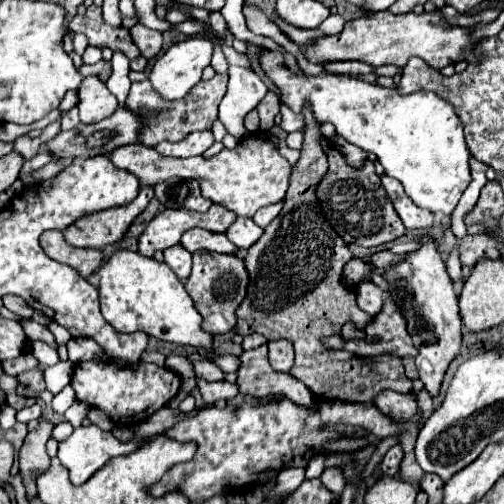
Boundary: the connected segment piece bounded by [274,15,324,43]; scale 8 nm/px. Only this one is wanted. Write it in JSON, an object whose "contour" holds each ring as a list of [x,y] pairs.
{"contour":[[[274,15],[274,21],[278,23],[278,27],[294,41],[294,43],[306,43],[306,41],[314,41],[314,39],[318,39],[318,37],[322,37],[324,33],[322,31],[308,31],[308,29],[298,29],[298,27],[292,27],[292,25],[286,25],[282,19],[278,19],[276,15]]]}

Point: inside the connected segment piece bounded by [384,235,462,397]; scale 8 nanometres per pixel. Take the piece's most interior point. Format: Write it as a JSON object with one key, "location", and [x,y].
{"location":[419,284]}

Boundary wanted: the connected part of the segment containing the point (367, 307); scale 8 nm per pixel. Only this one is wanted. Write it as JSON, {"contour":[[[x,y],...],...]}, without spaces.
{"contour":[[[362,281],[356,285],[356,303],[362,311],[366,311],[368,315],[376,315],[382,309],[384,303],[384,291],[374,285],[372,281]]]}

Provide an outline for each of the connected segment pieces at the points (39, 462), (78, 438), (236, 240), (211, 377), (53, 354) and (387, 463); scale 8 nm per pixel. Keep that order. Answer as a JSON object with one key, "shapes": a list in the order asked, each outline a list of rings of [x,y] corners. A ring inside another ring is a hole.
{"shapes":[[[[40,417],[38,427],[34,431],[28,431],[24,445],[20,449],[20,471],[22,471],[28,499],[30,499],[30,493],[36,493],[36,483],[34,479],[30,479],[30,473],[32,471],[44,473],[44,469],[50,467],[50,457],[46,455],[46,441],[50,439],[52,429],[54,425],[46,417]]],[[[96,425],[78,427],[72,435],[60,441],[58,459],[70,471],[70,481],[80,485],[90,479],[94,471],[98,471],[110,457],[126,455],[140,445],[140,437],[132,443],[120,443],[112,433],[102,431]]],[[[236,217],[236,221],[228,227],[226,235],[228,239],[238,247],[238,249],[248,249],[250,245],[254,245],[260,235],[262,235],[262,227],[258,227],[252,219],[248,217]]],[[[194,361],[194,373],[206,381],[222,381],[224,373],[212,361]]],[[[34,341],[34,343],[32,343],[32,355],[38,359],[38,363],[40,363],[42,367],[54,365],[54,363],[60,361],[58,351],[52,349],[52,347],[48,347],[48,345],[42,343],[42,341]]],[[[396,443],[394,447],[390,447],[388,449],[388,453],[384,455],[384,459],[382,459],[382,463],[380,463],[380,469],[382,469],[382,473],[384,475],[390,475],[390,477],[396,477],[398,475],[398,465],[400,465],[400,461],[402,461],[402,445],[400,443]]]]}

